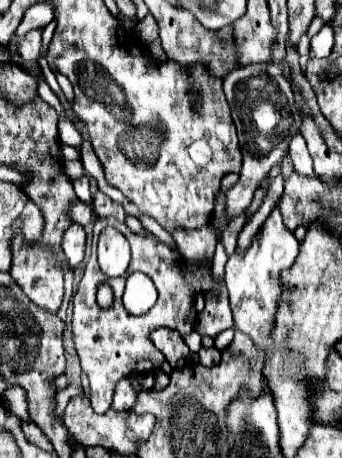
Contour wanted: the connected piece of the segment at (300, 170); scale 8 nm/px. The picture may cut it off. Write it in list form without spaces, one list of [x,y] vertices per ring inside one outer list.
[[[294,135],[292,143],[290,143],[290,157],[294,163],[294,171],[302,177],[316,177],[314,167],[312,167],[312,157],[308,155],[306,143],[302,135]]]

